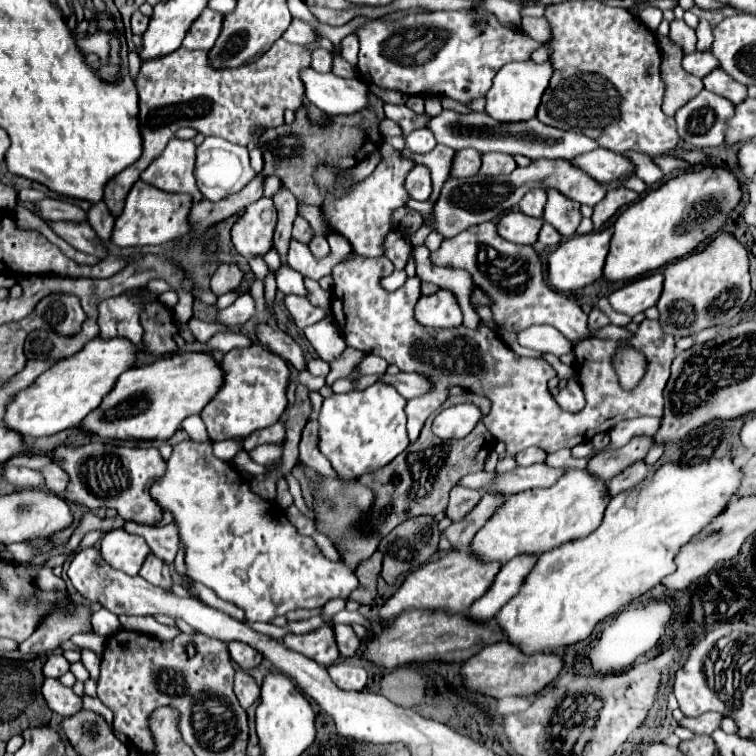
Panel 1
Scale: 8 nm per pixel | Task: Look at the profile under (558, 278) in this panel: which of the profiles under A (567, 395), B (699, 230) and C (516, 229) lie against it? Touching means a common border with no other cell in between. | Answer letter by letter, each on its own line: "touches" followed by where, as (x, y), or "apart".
A: apart
B: touches (607, 252)
C: apart

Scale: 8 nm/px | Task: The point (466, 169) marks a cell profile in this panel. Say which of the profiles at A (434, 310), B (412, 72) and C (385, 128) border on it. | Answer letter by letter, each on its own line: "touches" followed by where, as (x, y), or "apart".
A: apart
B: apart
C: apart

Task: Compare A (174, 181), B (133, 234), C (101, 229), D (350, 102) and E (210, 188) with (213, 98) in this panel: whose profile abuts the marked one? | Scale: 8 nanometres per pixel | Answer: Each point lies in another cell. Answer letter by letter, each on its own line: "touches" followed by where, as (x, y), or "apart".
A: touches (156, 157)
B: touches (125, 198)
C: touches (108, 208)
D: touches (302, 81)
E: touches (227, 139)

